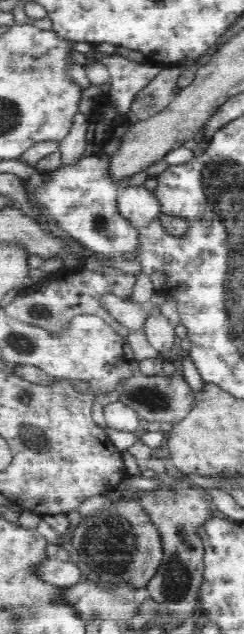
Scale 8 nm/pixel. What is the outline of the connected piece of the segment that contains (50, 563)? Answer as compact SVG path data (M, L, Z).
M51 557L36 566L36 575L49 584L59 587L73 586L81 581L80 567L71 560L61 561Z

